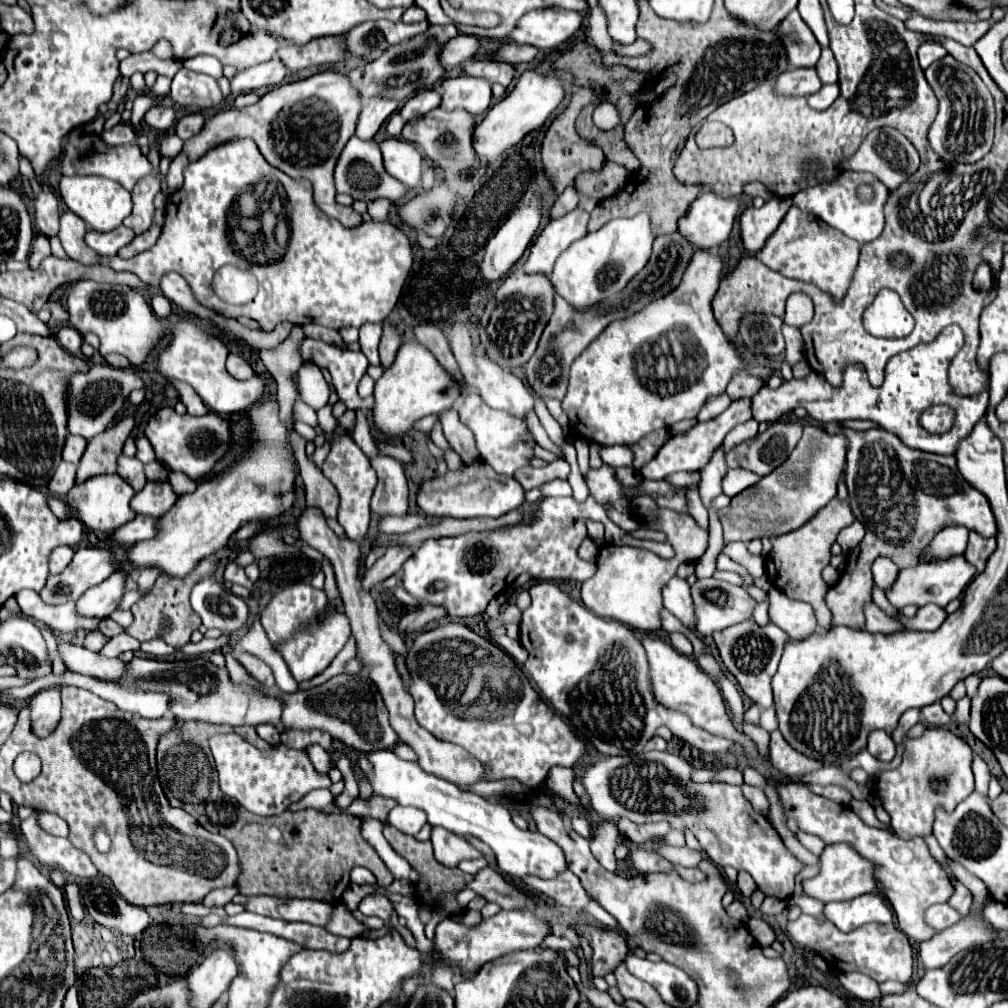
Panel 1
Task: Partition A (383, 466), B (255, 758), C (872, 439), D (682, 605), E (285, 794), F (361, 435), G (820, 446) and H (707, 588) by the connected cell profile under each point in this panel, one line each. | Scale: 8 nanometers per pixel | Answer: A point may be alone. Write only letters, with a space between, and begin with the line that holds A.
A
B E
C
D
F
G
H

